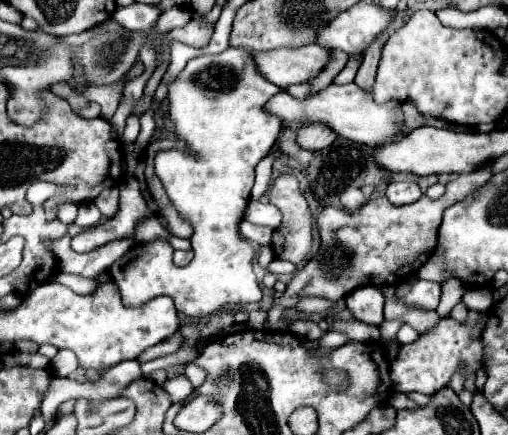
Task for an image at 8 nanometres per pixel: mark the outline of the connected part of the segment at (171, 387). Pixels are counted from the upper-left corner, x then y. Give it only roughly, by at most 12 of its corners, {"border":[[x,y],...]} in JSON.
{"border":[[185,375],[162,387],[173,403],[185,400],[194,390]]}

